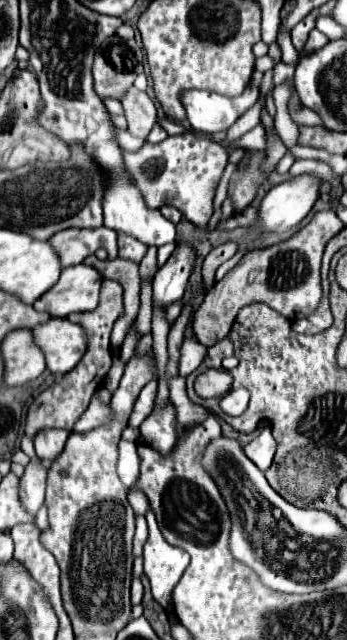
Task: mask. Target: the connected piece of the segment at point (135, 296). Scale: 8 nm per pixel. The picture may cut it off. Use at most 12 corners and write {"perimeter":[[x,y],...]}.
{"perimeter":[[84,258],[104,278],[124,288],[124,316],[114,324],[112,346],[120,346],[140,306],[138,262]]}

